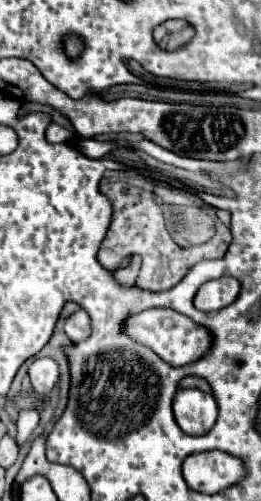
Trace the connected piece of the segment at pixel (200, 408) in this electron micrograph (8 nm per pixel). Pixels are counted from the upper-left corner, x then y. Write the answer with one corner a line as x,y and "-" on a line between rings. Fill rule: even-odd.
181,388
173,398
173,414
185,434
205,434
217,420
217,402
199,388

